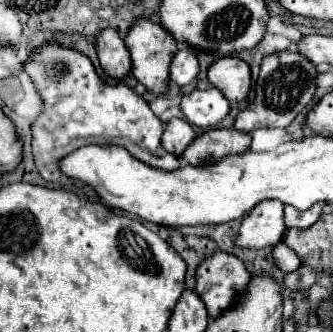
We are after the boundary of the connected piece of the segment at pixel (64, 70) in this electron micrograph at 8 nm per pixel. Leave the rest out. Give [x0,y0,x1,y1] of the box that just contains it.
[23,42,179,196]

